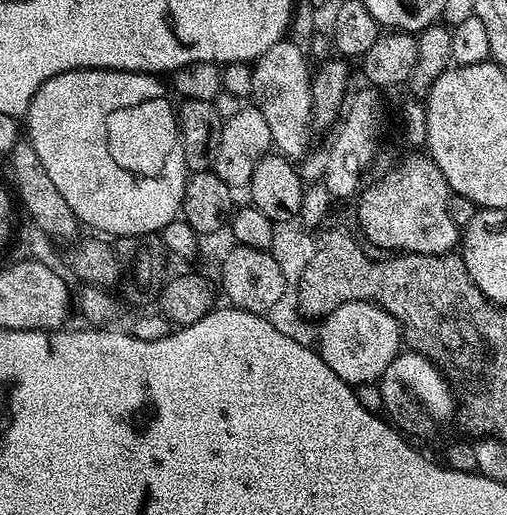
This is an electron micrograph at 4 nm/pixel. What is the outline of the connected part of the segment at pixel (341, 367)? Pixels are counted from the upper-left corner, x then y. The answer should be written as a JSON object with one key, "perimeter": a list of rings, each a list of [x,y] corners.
{"perimeter":[[[373,302],[342,304],[321,321],[317,349],[328,368],[346,383],[378,382],[388,364],[401,353],[403,336],[397,320]]]}

